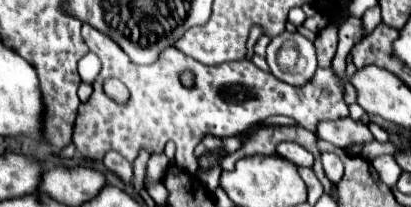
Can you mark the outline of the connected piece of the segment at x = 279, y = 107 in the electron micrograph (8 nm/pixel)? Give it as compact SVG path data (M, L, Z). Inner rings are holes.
M83 24L81 34L89 50L103 62L103 70L93 82L91 98L79 106L73 132L77 152L85 158L101 160L109 150L115 150L129 162L135 162L137 150L145 148L151 154L159 154L171 140L177 146L177 166L187 174L195 174L199 164L193 150L207 134L221 138L237 136L249 126L277 114L291 116L303 128L315 132L321 120L339 120L349 116L349 108L343 102L343 82L331 68L317 68L313 80L303 88L297 88L259 70L249 60L205 66L195 58L181 54L177 48L167 48L151 66L137 66L107 34L101 34L89 24ZM183 70L191 70L195 74L195 88L187 90L179 82L179 74ZM107 78L119 78L127 84L131 92L127 106L119 106L105 96L103 80Z

